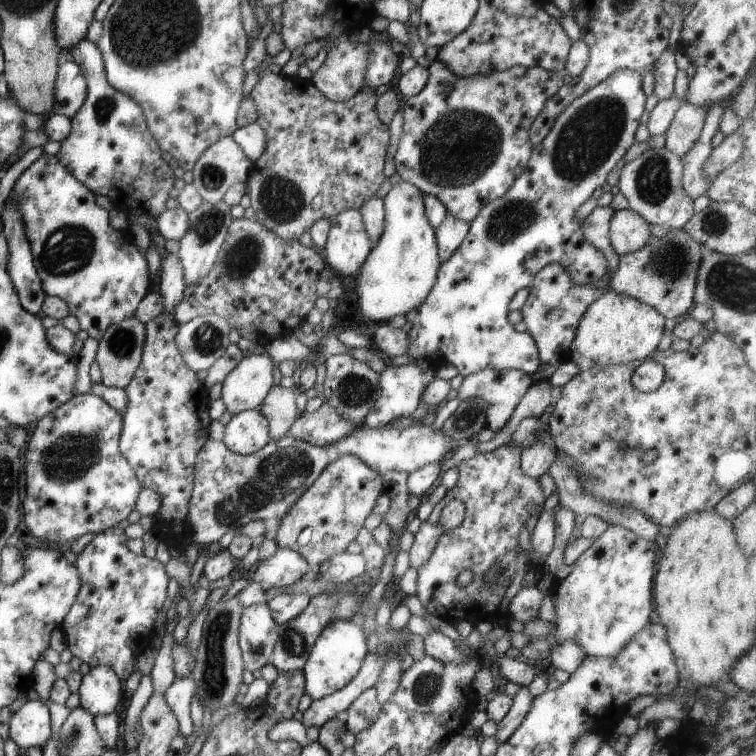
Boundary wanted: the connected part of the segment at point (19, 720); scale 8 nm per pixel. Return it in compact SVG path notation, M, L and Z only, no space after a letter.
M42 699L25 702L9 720L9 737L20 748L43 747L51 734L50 710Z

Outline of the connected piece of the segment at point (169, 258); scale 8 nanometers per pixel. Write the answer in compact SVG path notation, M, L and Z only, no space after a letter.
M165 254L161 261L159 292L164 304L163 313L170 316L184 294L184 268L177 254Z

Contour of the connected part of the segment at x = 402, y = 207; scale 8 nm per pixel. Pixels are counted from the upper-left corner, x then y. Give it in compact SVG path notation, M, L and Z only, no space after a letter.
M406 181L394 185L383 198L385 204L384 230L376 246L371 246L366 262L356 279L358 309L372 322L390 322L395 316L404 316L420 306L436 282L441 260L438 254L435 228L432 228L424 206L424 193Z

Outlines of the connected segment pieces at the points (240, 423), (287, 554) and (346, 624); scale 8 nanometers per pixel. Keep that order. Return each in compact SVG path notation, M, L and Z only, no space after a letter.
M258 408L233 415L225 427L223 443L235 453L249 455L270 442L268 419Z
M278 547L268 560L258 562L246 576L246 580L263 583L265 586L286 588L298 582L310 569L300 552Z
M336 620L330 622L316 640L303 671L305 691L312 700L330 696L333 692L344 688L356 676L362 666L364 657L369 653L366 648L366 634L354 620Z

